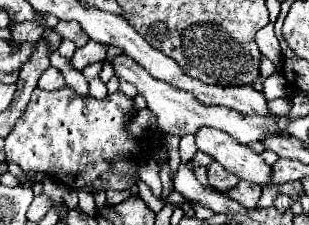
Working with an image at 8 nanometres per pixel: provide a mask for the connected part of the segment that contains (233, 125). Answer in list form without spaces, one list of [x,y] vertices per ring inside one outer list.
[[[120,54],[120,56],[114,56],[114,58],[106,58],[106,62],[112,64],[114,68],[114,74],[118,80],[124,80],[124,82],[130,82],[136,86],[138,94],[146,98],[146,104],[148,108],[156,114],[158,118],[158,128],[166,134],[176,134],[176,136],[184,136],[184,134],[196,134],[198,128],[202,126],[212,126],[212,128],[218,128],[222,132],[228,132],[234,140],[242,142],[242,144],[248,144],[248,142],[254,142],[254,140],[262,140],[266,134],[272,134],[272,132],[280,132],[274,122],[270,122],[270,118],[258,118],[258,116],[244,116],[244,114],[238,114],[236,110],[230,110],[226,106],[204,106],[202,102],[198,102],[190,92],[184,92],[184,90],[178,90],[174,86],[170,86],[168,82],[162,82],[162,80],[156,80],[152,78],[142,66],[138,66],[132,58],[126,58],[126,54]]]

